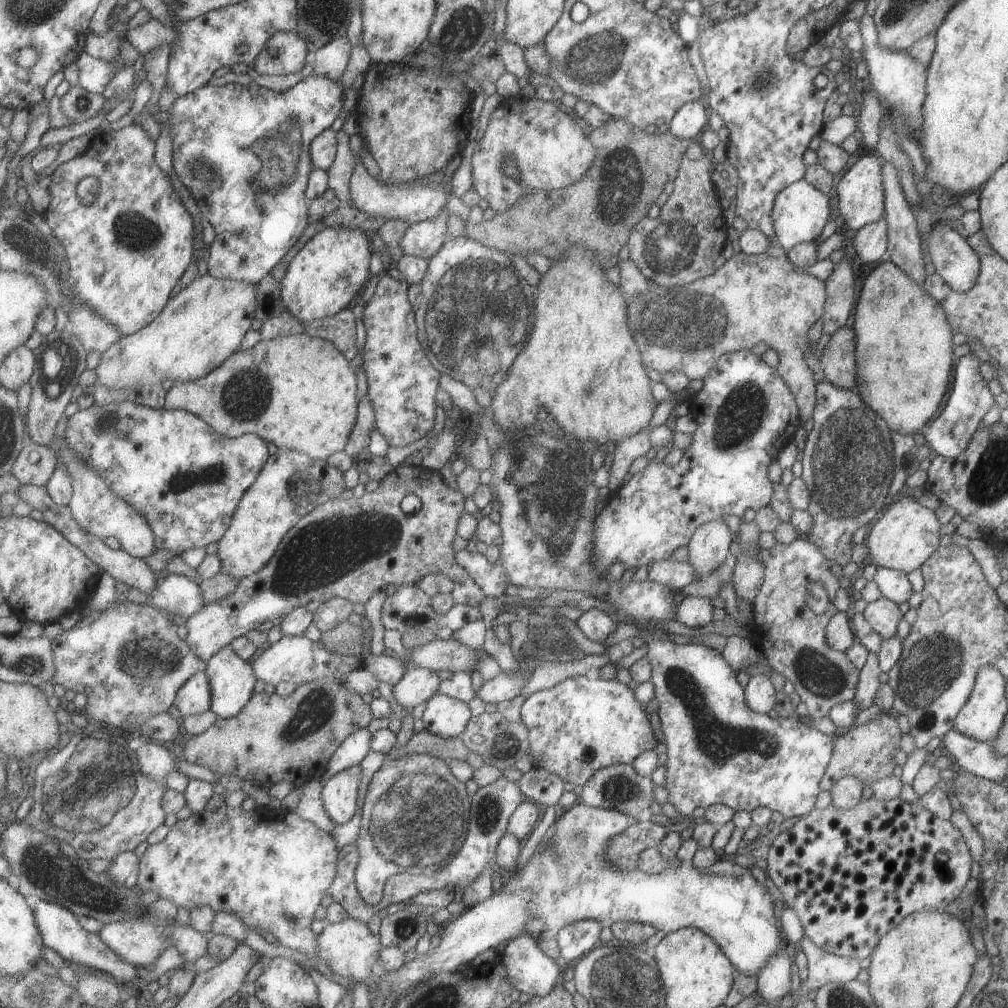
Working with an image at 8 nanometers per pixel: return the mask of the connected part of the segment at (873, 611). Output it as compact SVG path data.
M883 596L876 601L867 603L862 615L882 639L895 635L897 622L903 618L897 605Z

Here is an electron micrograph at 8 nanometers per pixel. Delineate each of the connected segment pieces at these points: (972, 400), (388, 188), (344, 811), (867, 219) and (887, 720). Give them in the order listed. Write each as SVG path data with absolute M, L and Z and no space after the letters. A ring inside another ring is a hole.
M970 352L961 356L955 364L953 372L953 386L949 392L949 398L945 402L945 407L926 428L922 430L924 442L929 448L931 455L937 454L942 457L955 458L961 454L968 445L973 433L981 427L981 418L989 410L996 406L993 401L993 394L987 389L987 383L979 373L979 359Z
M361 134L350 136L350 145L356 156L356 167L350 182L350 191L355 208L360 212L365 212L377 218L377 216L384 217L384 222L389 219L403 218L413 223L420 223L427 219L435 218L441 214L441 210L447 206L447 198L449 194L443 190L443 182L445 182L451 173L455 172L457 161L451 162L448 168L448 174L444 177L441 183L435 185L417 185L407 184L407 186L387 185L381 182L378 178L373 178L367 170L367 166L361 160L361 152L365 148L365 140L361 139Z
M361 766L346 768L324 783L324 805L331 818L339 825L353 820L359 808L359 788L363 780Z
M876 153L861 156L837 182L838 210L844 229L857 230L877 222L884 214L884 188L880 169L881 158Z
M883 712L875 714L867 723L849 726L844 733L837 734L834 738L832 753L825 772L819 781L821 791L829 791L843 777L853 777L863 786L870 785L877 779L891 775L891 770L895 766L893 756L895 750L899 749L901 735L896 714L894 712Z

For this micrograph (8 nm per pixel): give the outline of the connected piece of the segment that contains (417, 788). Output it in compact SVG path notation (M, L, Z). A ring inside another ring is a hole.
M412 754L400 759L395 759L393 762L387 765L381 764L380 768L372 775L369 783L367 784L367 791L363 800L362 829L360 830L360 835L358 836L356 843L360 852L360 861L358 864L358 870L356 872L356 879L361 896L368 902L374 904L383 897L383 895L386 893L386 882L393 875L425 875L427 873L438 873L441 869L452 862L466 843L466 838L468 836L470 827L468 821L472 812L471 794L467 792L467 784L460 781L456 774L453 774L452 768L445 759L437 758L433 755Z

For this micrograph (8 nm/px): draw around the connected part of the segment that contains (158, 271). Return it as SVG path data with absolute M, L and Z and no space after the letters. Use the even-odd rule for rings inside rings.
M131 124L109 136L109 144L104 142L99 146L95 142L91 150L57 166L48 184L51 200L43 217L68 252L71 290L77 291L127 336L162 316L175 286L196 259L198 245L195 240L199 226L185 208L169 174L161 170L153 134L149 134L145 126ZM90 176L100 178L103 194L101 202L87 206L78 194L78 186L83 178Z

